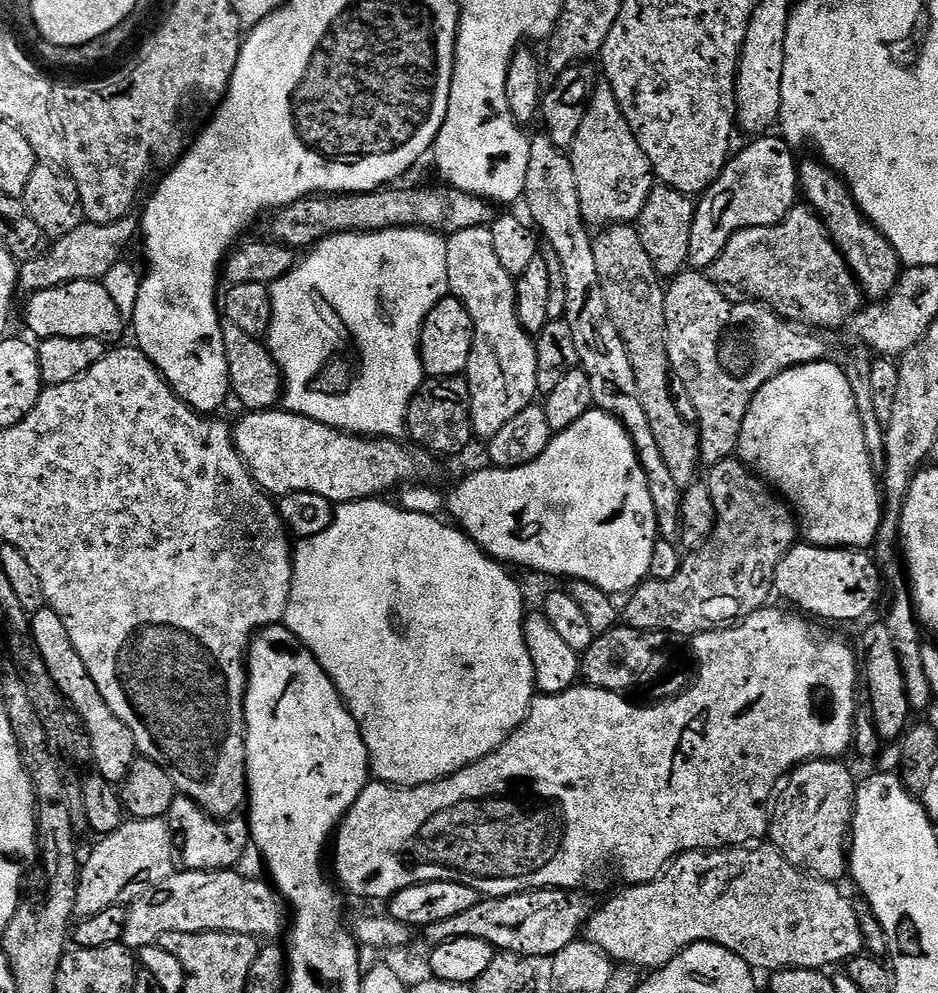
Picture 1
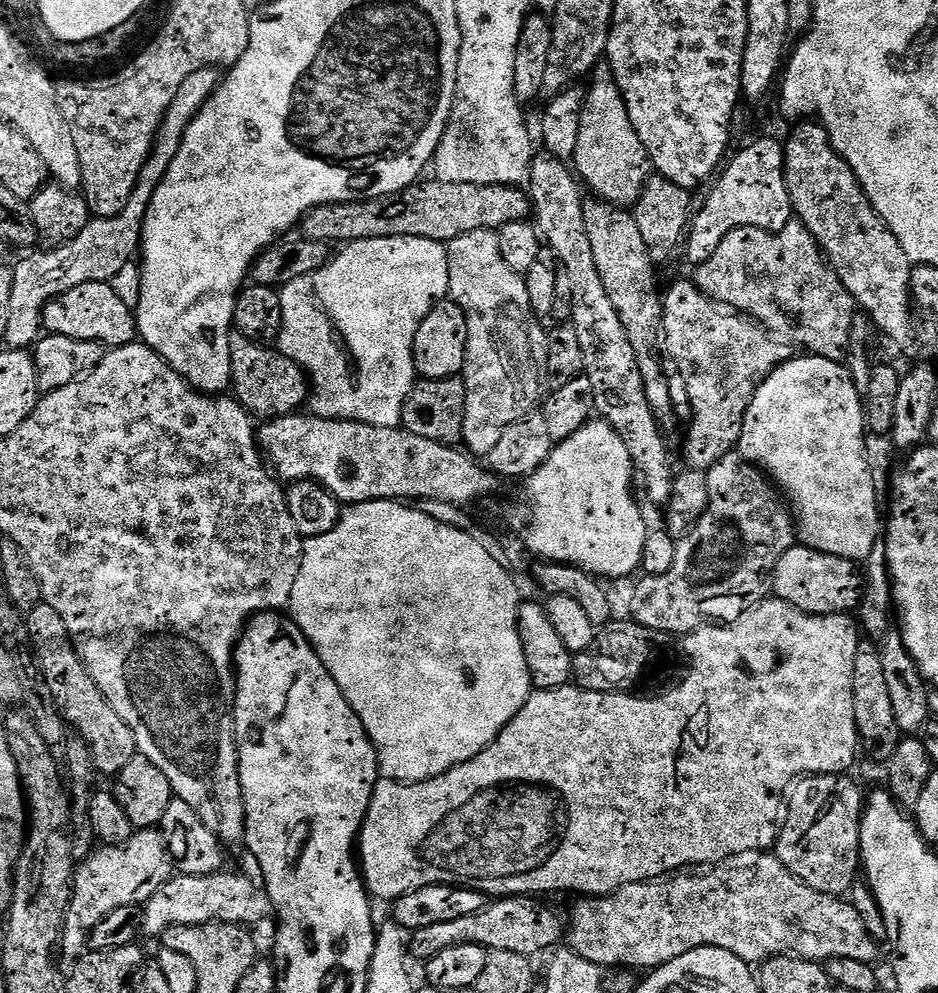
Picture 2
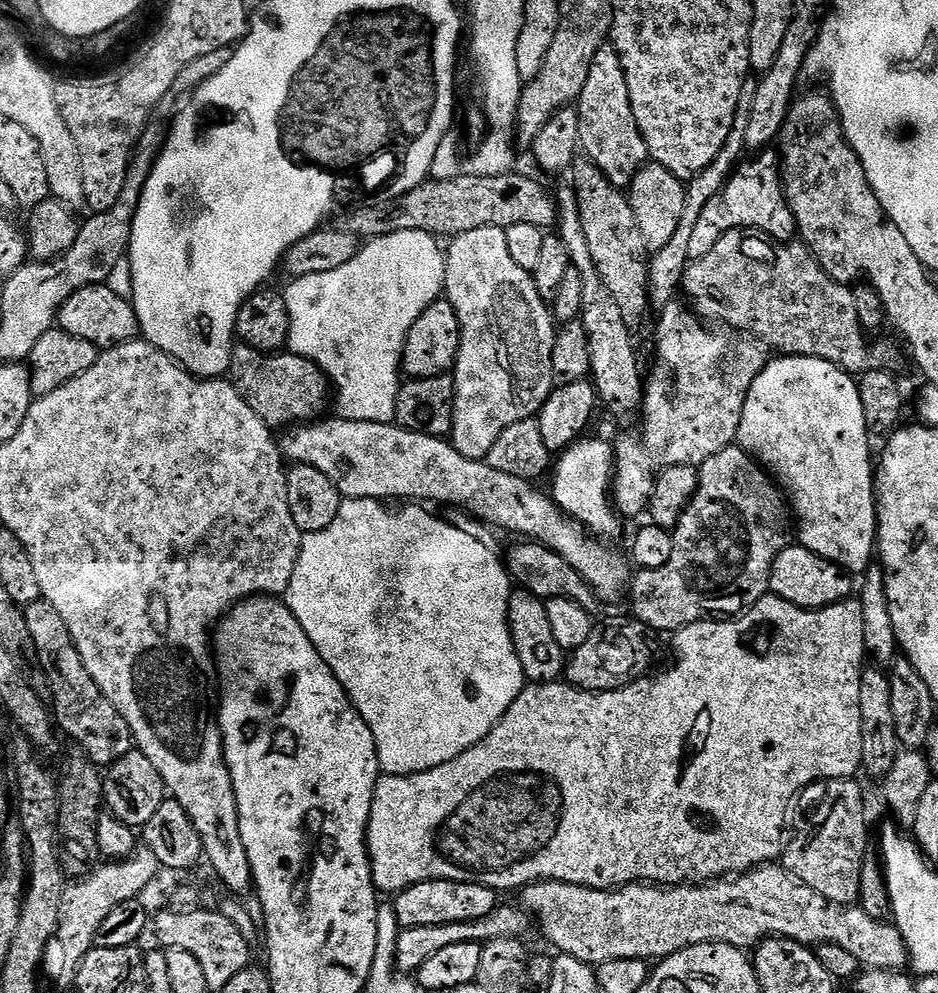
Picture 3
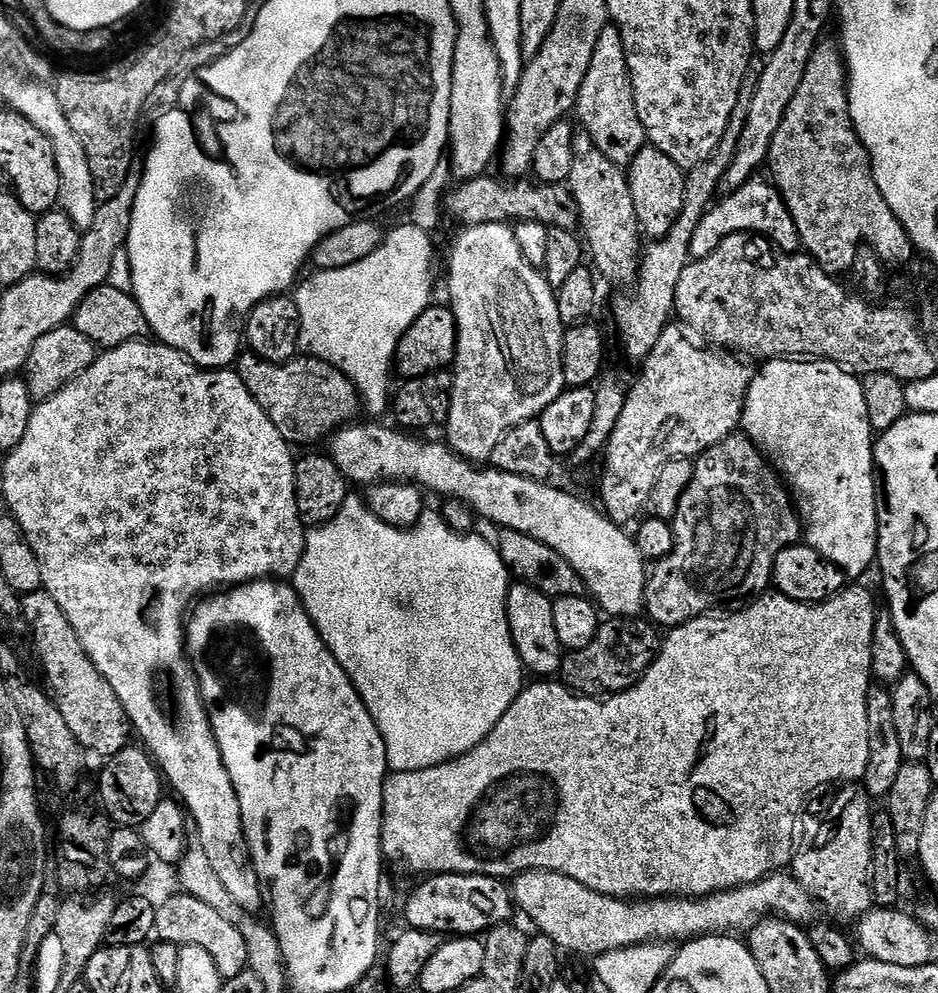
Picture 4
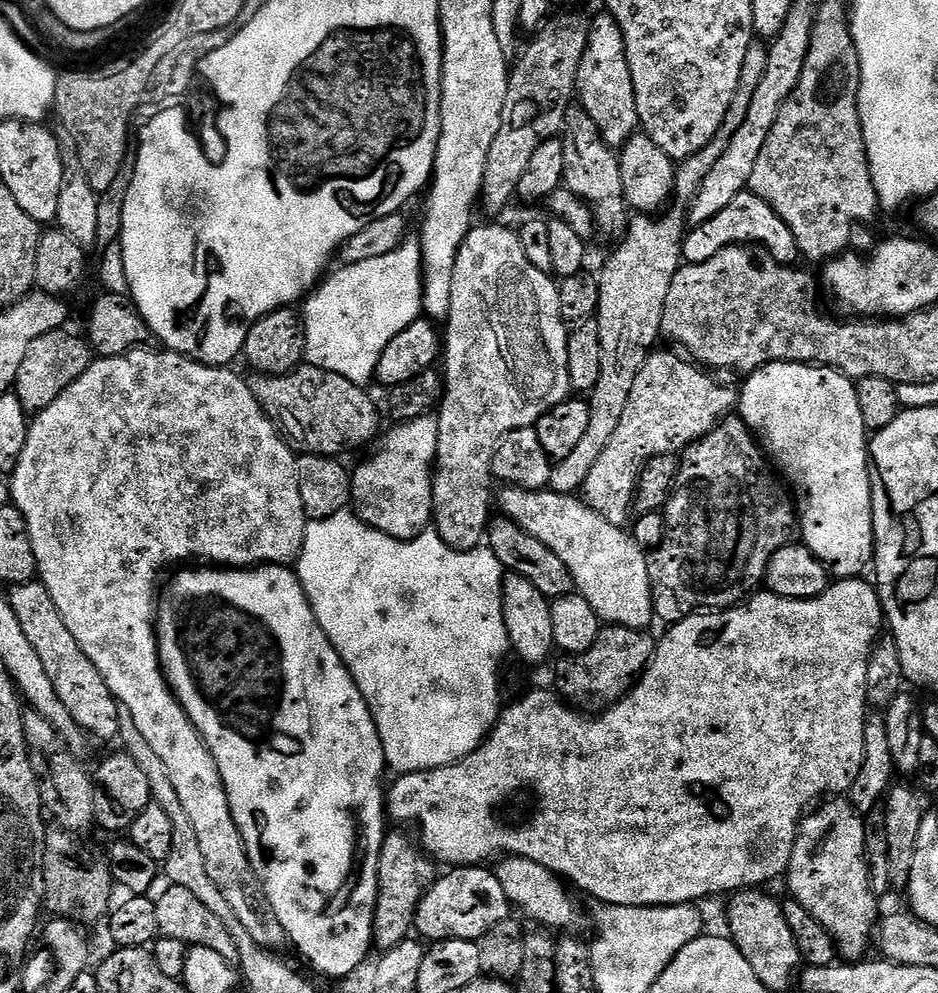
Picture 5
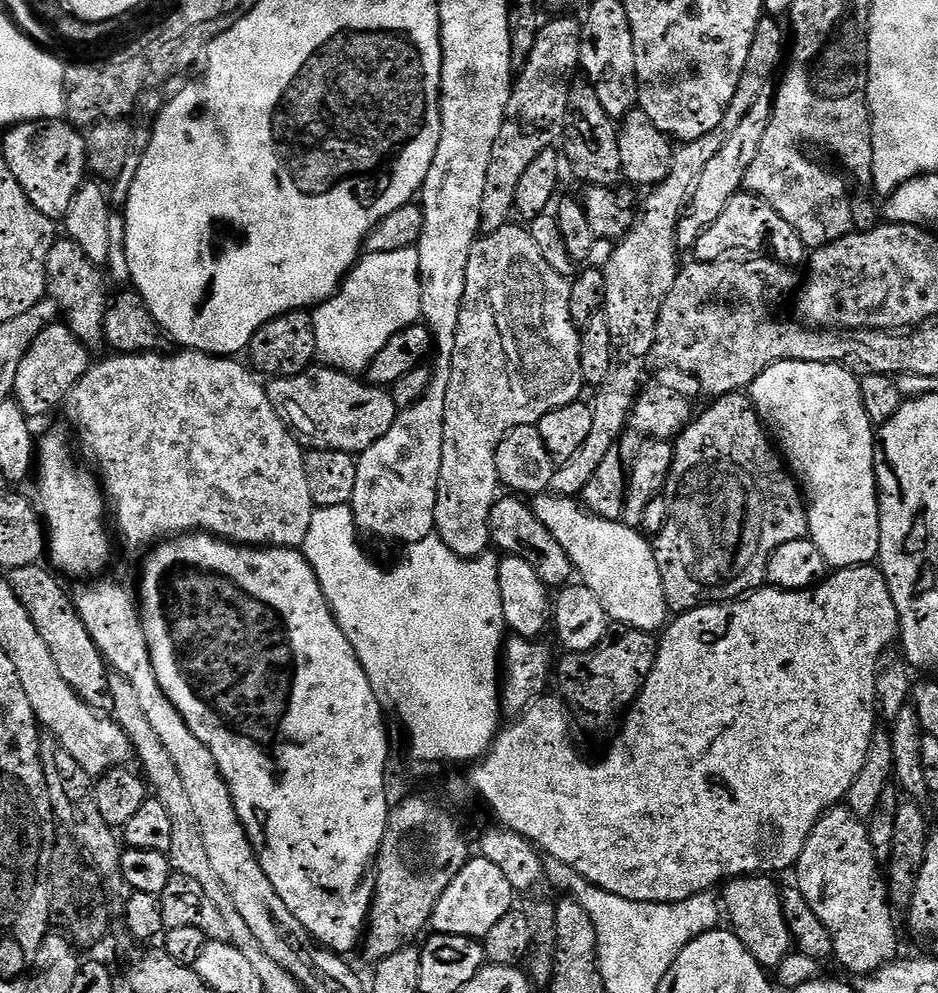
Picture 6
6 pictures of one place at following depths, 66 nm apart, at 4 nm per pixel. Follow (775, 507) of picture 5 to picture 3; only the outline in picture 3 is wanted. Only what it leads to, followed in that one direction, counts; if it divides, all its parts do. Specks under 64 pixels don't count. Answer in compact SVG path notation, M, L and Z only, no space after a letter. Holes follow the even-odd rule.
M733 446L722 450L718 454L714 454L714 458L706 458L706 462L700 465L698 471L700 477L698 478L696 493L692 496L691 502L684 508L684 513L680 515L680 520L677 522L675 528L671 529L674 550L670 550L670 562L666 562L666 566L662 566L658 570L637 571L630 580L630 596L632 592L631 615L635 619L642 621L643 624L657 634L663 634L663 632L675 634L680 628L690 626L699 620L709 618L735 618L747 612L762 597L769 595L770 589L768 583L770 582L770 570L774 566L774 558L778 558L778 554L782 554L782 550L789 547L790 544L788 531L791 528L793 531L794 524L790 519L789 505L786 503L781 489L774 483L773 477L761 465L757 464L743 448Z

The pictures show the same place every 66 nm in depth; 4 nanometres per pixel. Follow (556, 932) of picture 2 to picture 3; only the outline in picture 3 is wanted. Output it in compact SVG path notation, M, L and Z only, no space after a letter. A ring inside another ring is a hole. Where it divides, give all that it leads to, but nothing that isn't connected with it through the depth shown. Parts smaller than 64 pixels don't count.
M497 906L493 912L486 914L486 918L480 918L474 922L456 922L443 924L442 926L414 926L413 928L401 928L396 943L396 970L401 974L416 974L424 962L429 961L434 954L443 950L446 946L458 943L476 943L483 946L492 939L516 939L526 937L530 917L523 907L504 908Z

